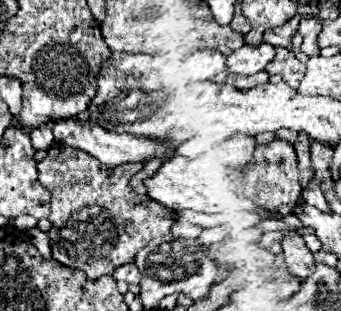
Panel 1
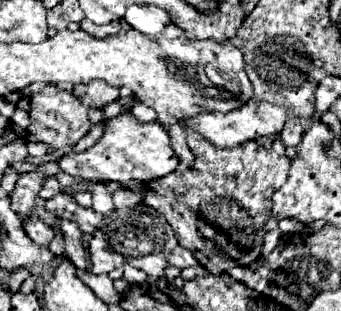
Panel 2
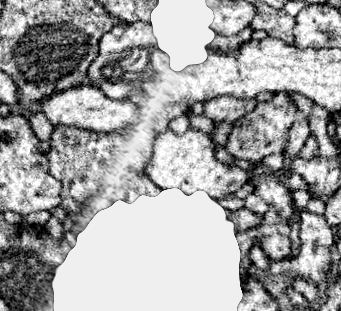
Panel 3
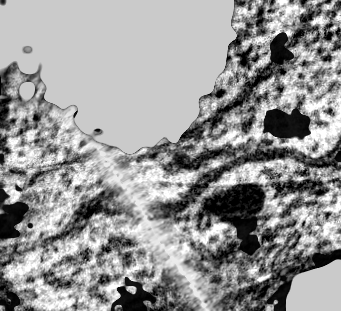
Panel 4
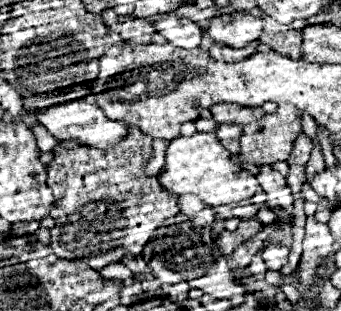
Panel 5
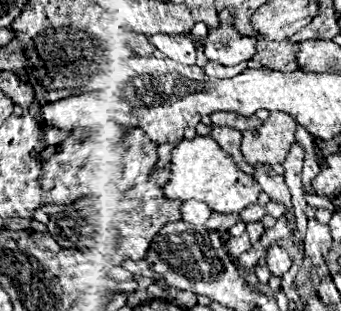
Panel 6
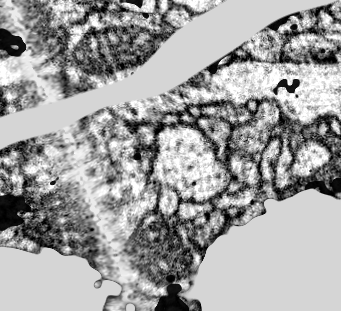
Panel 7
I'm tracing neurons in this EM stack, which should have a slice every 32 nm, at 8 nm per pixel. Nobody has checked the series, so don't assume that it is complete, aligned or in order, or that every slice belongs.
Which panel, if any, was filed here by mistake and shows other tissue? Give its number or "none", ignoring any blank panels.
4

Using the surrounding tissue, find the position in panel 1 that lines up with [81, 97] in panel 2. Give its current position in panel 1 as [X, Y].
[250, 151]

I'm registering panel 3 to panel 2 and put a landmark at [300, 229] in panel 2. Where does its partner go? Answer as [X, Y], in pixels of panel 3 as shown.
[26, 220]

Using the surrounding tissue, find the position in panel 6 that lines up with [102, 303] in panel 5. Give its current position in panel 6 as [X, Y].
[103, 305]

